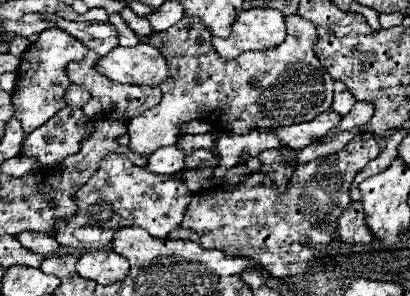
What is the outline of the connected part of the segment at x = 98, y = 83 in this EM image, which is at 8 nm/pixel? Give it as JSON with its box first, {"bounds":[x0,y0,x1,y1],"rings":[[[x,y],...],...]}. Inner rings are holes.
{"bounds":[66,50,162,120],"rings":[[[88,50],[86,58],[82,58],[80,62],[70,62],[66,66],[66,74],[70,78],[72,84],[78,84],[78,86],[84,86],[92,96],[96,96],[100,102],[102,102],[102,108],[104,108],[104,116],[110,118],[110,120],[130,120],[134,116],[138,116],[142,110],[148,110],[148,108],[154,108],[160,98],[162,98],[162,92],[158,86],[132,86],[132,84],[116,84],[112,80],[108,80],[106,76],[102,76],[94,64],[98,60],[98,54],[94,54],[94,50]]]}

